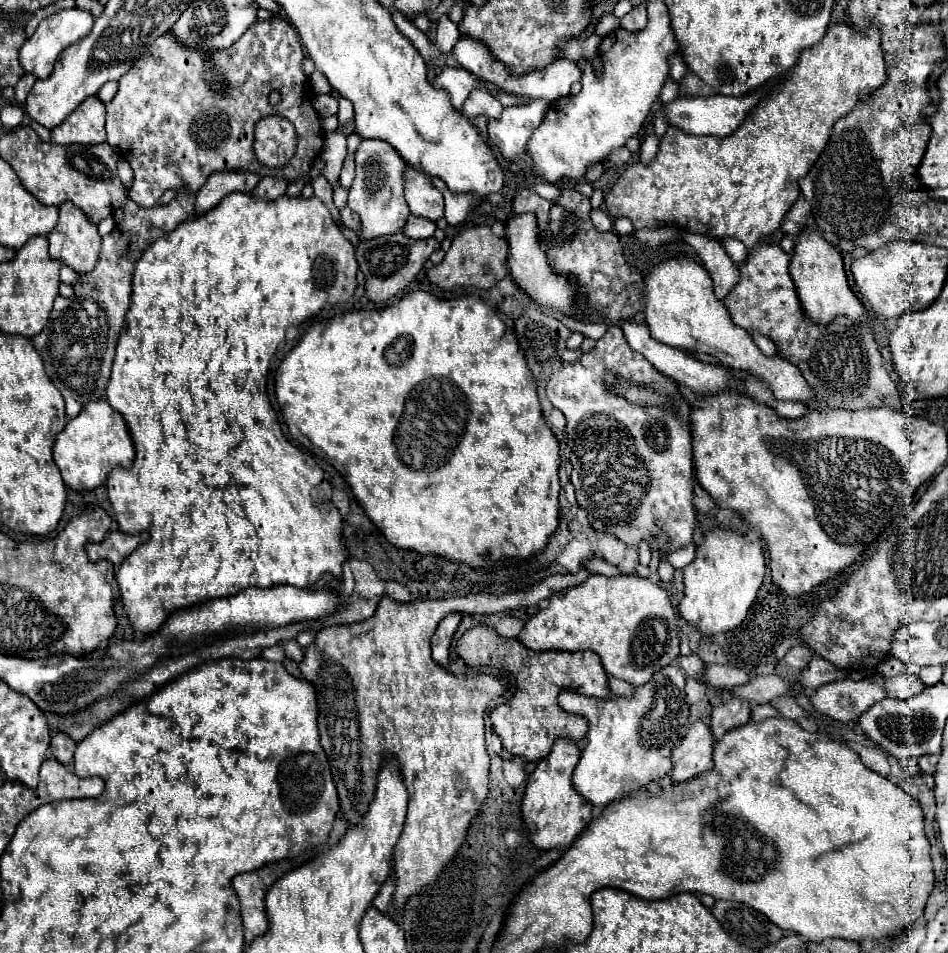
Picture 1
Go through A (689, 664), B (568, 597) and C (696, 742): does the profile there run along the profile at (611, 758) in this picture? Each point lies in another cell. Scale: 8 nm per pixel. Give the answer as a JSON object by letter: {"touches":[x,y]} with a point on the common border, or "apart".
{"A":{"touches":[679,669]},"B":{"touches":[654,674]},"C":{"touches":[671,753]}}

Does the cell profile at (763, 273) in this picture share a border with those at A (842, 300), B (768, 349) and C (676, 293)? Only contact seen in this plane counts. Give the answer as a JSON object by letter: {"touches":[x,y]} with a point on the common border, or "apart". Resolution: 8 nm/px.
{"A":{"touches":[805,312]},"B":{"touches":[767,338]},"C":{"touches":[801,374]}}

